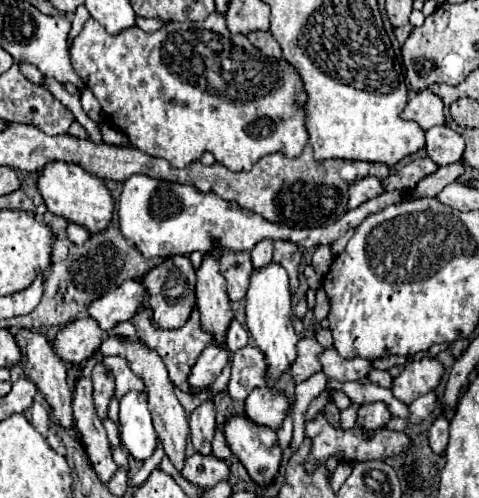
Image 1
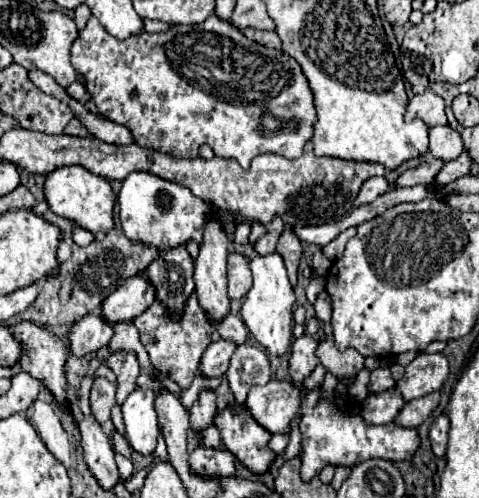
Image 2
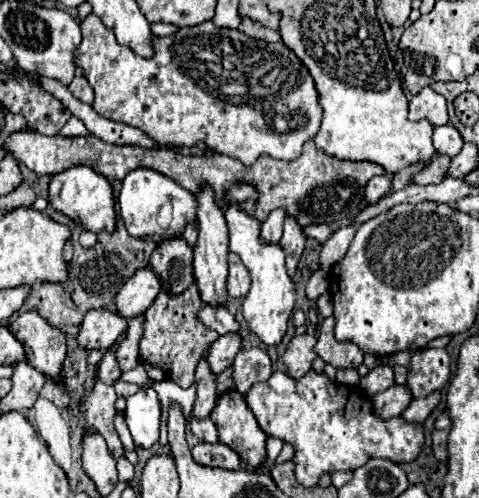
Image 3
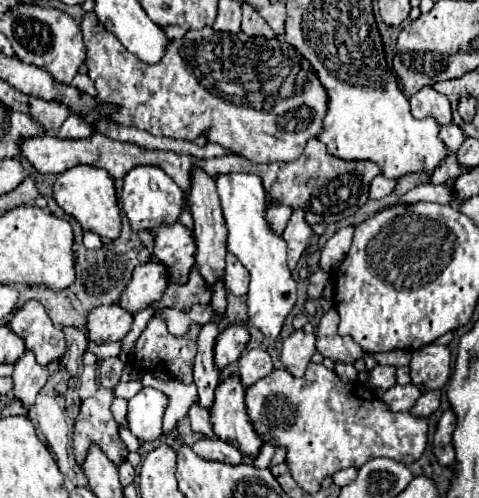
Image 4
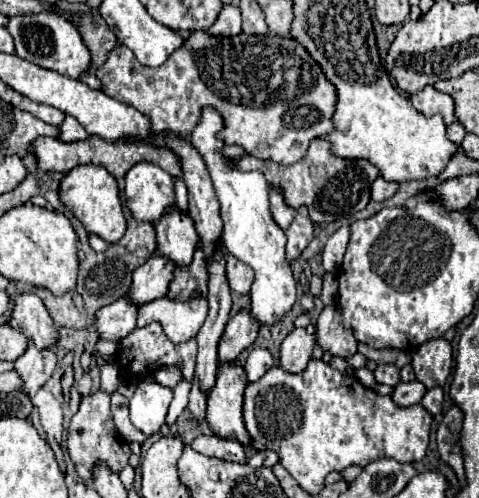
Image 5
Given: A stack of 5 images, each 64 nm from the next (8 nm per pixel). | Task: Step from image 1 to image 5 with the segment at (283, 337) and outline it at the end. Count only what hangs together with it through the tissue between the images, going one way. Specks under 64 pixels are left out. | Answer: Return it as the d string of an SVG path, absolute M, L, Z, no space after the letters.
M204 108L200 124L194 128L190 144L202 154L208 172L212 176L216 196L220 200L220 216L224 220L222 244L228 254L248 264L254 270L254 282L250 290L250 314L262 326L274 326L282 320L282 316L296 302L296 282L292 278L290 264L286 260L286 236L272 220L268 192L270 186L262 172L238 172L224 164L224 156L220 156L220 148L224 146L216 140L218 130L222 128L222 118L216 110Z

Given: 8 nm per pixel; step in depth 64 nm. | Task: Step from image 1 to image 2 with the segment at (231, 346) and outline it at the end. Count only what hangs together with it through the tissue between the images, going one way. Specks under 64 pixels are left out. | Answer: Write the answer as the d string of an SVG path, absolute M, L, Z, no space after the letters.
M226 316L220 322L212 322L224 340L232 340L236 346L246 342L246 326L238 316Z

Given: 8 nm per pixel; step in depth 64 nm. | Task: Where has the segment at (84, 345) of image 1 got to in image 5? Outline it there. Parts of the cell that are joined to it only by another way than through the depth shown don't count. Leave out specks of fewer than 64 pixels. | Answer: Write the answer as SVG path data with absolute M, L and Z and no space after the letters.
M120 298L96 312L96 334L100 340L120 342L136 328L136 314L138 308L128 298Z

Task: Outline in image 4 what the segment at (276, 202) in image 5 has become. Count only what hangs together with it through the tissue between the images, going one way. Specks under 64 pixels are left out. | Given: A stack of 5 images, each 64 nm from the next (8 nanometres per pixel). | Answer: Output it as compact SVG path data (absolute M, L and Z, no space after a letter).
M282 204L270 206L266 210L266 220L268 220L268 226L272 228L272 232L282 234L284 226L286 226L286 222L290 218L290 214L292 214L292 208L288 208L288 206L282 206Z

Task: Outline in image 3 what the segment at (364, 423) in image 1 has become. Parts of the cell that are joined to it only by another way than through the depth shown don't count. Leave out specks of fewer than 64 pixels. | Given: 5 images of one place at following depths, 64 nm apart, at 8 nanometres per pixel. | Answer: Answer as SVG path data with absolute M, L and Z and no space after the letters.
M394 384L392 388L372 396L372 408L376 416L380 416L380 420L390 420L392 416L400 416L404 408L410 404L410 400L412 394L408 392L408 388Z

